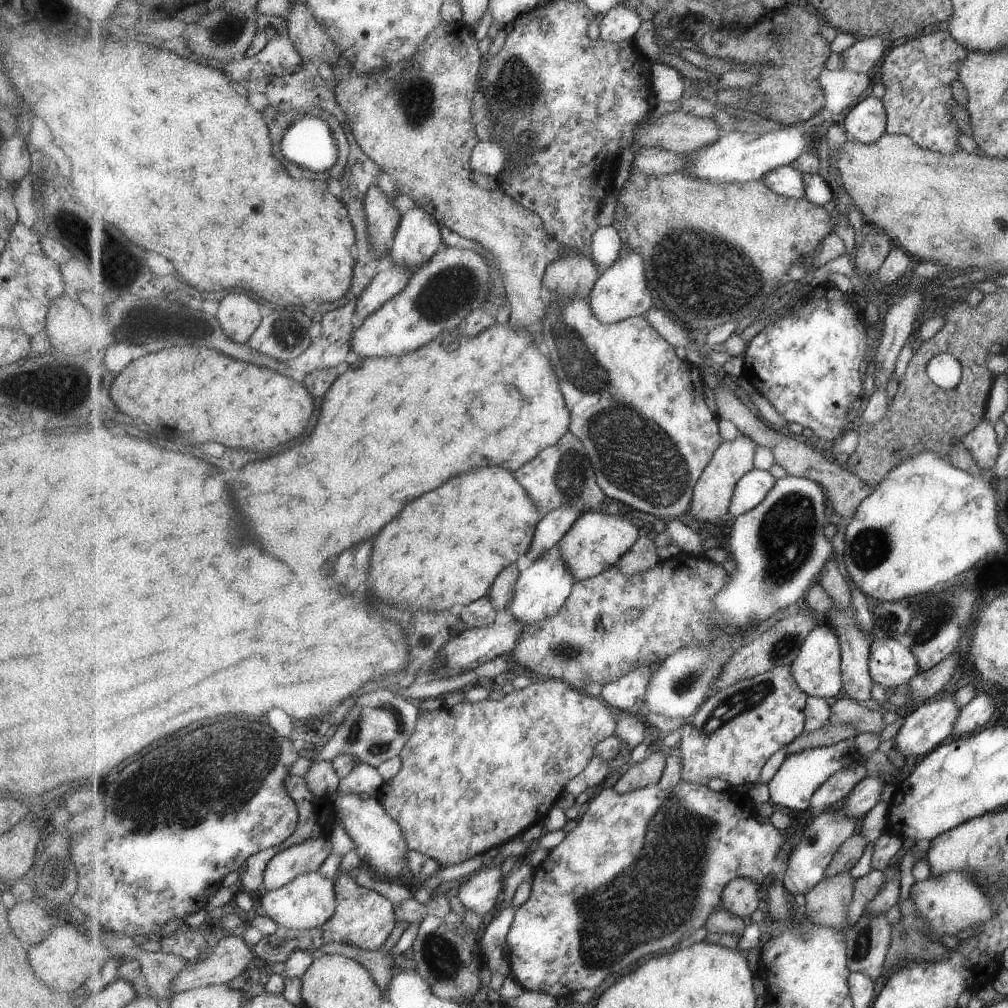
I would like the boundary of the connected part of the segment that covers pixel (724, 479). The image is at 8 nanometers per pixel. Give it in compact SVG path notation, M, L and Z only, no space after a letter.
M740 434L733 440L723 442L718 450L715 450L714 458L711 458L710 465L703 472L698 486L694 489L694 501L691 504L691 510L688 515L699 523L719 522L725 514L730 514L732 499L736 487L741 478L744 478L750 471L754 470L755 464L753 458L758 453L758 443L753 438Z

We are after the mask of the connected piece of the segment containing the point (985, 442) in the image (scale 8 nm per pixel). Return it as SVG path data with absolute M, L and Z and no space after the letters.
M981 418L979 424L973 430L969 430L961 440L963 448L969 452L971 459L983 471L991 471L999 455L993 425L993 422Z

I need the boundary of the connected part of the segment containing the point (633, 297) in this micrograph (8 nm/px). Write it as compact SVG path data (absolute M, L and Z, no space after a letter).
M624 252L621 254L599 276L598 282L589 297L599 320L603 320L607 324L620 322L624 321L625 318L645 315L651 308L657 306L655 304L655 292L649 287L647 280L643 256L637 254L637 252L633 252L633 254Z

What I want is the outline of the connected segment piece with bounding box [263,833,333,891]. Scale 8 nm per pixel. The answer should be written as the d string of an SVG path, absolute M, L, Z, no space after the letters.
M321 833L277 854L264 873L263 891L276 890L295 880L303 872L318 872L319 867L333 854L333 842Z

